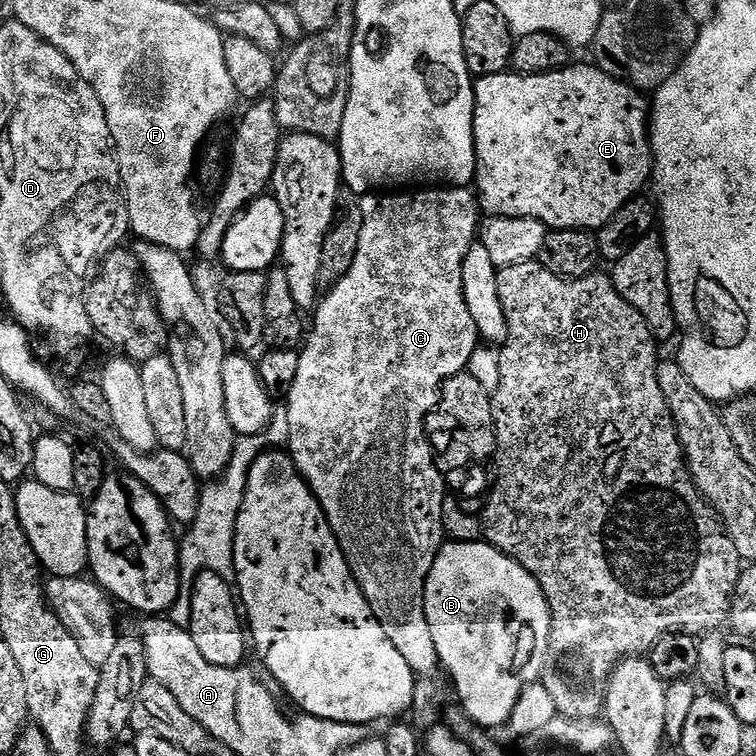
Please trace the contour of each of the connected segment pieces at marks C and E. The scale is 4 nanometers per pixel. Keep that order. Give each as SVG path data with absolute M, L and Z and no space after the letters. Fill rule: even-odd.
M432 186L427 189L428 196L388 196L392 194L384 194L379 200L379 195L368 194L359 201L361 212L364 215L364 225L361 230L361 238L358 239L357 254L354 256L353 265L346 275L332 288L327 289L328 296L319 301L314 309L314 315L310 320L310 331L307 333L306 339L303 341L302 347L299 349L299 360L297 362L297 374L293 376L290 383L287 385L288 399L286 405L289 412L290 434L287 451L290 453L292 461L296 463L296 469L300 471L308 489L316 496L317 502L322 506L324 517L328 520L328 525L332 527L332 533L336 535L338 546L342 550L342 554L346 558L348 568L352 572L352 576L358 582L358 586L362 590L362 594L366 598L366 602L370 606L370 610L374 614L374 618L378 618L378 622L382 622L382 630L386 630L386 638L394 646L394 650L398 650L398 654L402 654L402 658L406 658L406 666L410 666L410 670L416 673L417 677L428 678L433 675L432 671L437 671L440 668L440 659L434 650L434 637L430 635L430 625L426 622L426 606L424 605L424 587L426 586L426 578L430 574L430 566L434 566L434 558L440 552L442 545L445 543L446 537L444 534L444 523L442 522L442 504L446 499L444 493L445 477L436 468L436 457L432 451L431 444L428 443L428 434L424 430L424 418L436 406L436 401L440 399L440 387L444 385L445 380L449 380L454 374L465 371L471 356L478 347L478 333L474 326L474 318L470 318L470 310L466 310L466 302L464 301L464 291L462 290L462 262L466 258L466 254L471 250L474 241L478 236L478 224L476 228L476 208L478 212L478 200L468 188L454 188L451 186Z
M588 64L565 66L554 72L544 72L540 76L522 76L515 71L499 72L493 76L482 76L475 81L476 105L474 106L474 142L476 143L475 191L479 203L488 214L496 216L525 216L531 220L541 220L549 229L598 230L616 211L630 199L639 197L644 187L649 187L654 176L652 142L650 139L650 104L639 87L623 79L606 74L601 68Z

